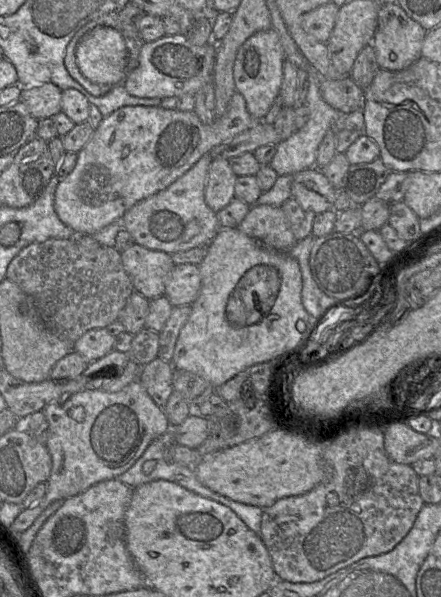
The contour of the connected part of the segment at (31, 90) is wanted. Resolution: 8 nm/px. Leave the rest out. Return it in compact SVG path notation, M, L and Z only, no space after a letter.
M52 83L22 87L20 100L31 115L38 120L50 118L61 112L62 90Z

